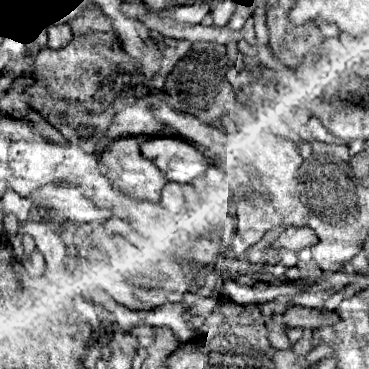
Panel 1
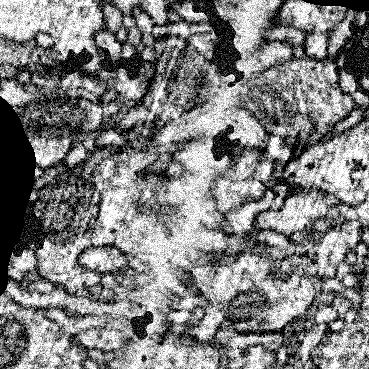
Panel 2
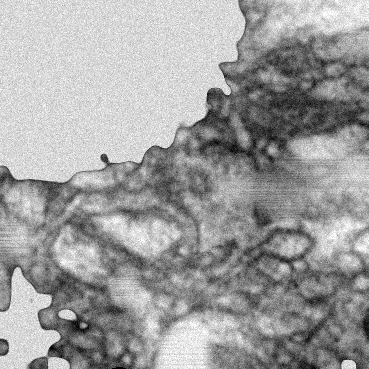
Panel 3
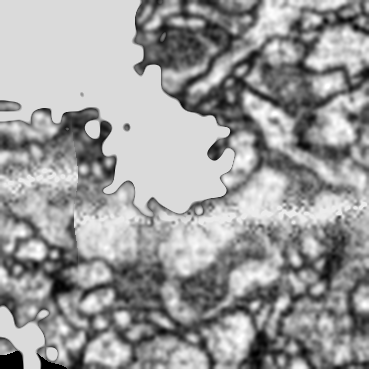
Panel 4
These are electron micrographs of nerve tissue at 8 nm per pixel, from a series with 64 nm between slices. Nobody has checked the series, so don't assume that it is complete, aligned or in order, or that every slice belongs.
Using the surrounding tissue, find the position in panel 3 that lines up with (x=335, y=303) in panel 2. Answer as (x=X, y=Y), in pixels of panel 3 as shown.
(x=28, y=262)

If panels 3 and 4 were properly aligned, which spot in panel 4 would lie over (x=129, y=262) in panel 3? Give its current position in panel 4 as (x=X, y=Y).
(x=208, y=279)

